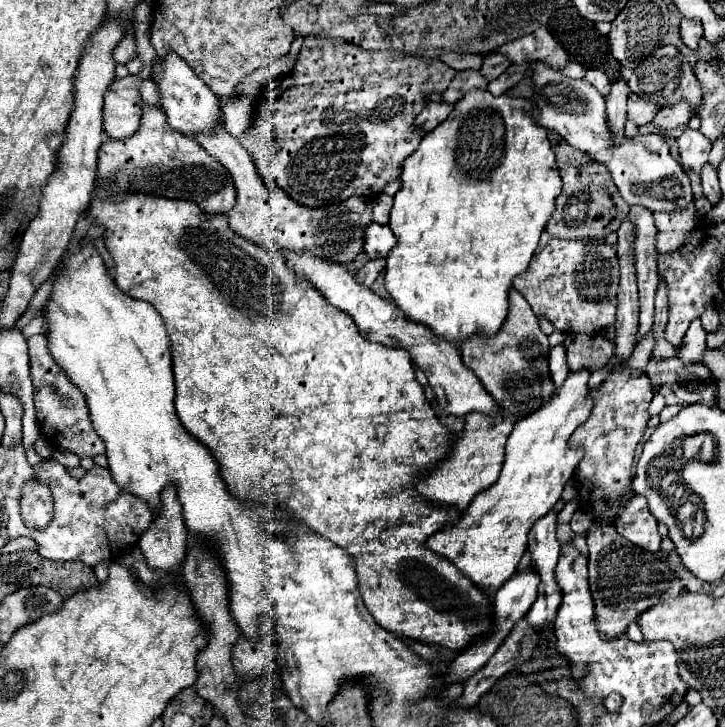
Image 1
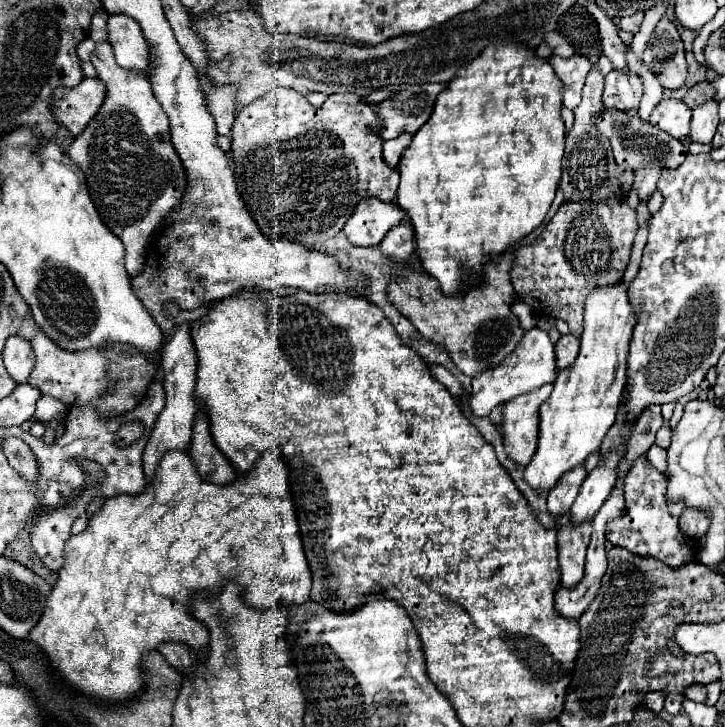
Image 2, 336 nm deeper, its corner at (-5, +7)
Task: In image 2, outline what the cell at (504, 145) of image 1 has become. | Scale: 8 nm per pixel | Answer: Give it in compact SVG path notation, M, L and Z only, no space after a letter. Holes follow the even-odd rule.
M516 41L490 43L474 61L470 61L466 67L462 67L456 73L456 77L446 85L446 89L436 97L436 105L434 105L430 119L426 121L426 125L422 125L422 129L418 129L412 143L404 149L402 159L400 159L400 187L398 187L396 199L398 199L398 205L408 213L408 217L414 225L416 245L418 245L418 255L420 255L422 267L432 277L436 277L440 281L440 287L446 295L466 289L468 285L464 283L464 279L470 275L478 275L478 271L482 269L482 265L486 263L486 259L490 255L504 253L510 245L514 245L516 241L520 241L528 233L532 233L546 217L546 213L552 205L556 187L560 183L560 173L562 173L562 155L564 155L564 137L566 137L564 121L560 115L562 87L564 85L558 79L558 75L554 73L548 59L536 57L534 49L528 49Z

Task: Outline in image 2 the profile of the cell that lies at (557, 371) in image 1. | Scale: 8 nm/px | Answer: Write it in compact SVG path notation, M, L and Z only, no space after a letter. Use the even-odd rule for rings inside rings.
M534 327L524 333L522 341L514 349L514 353L510 353L510 357L506 357L500 365L494 365L492 369L478 373L472 379L472 393L468 397L470 411L474 417L488 417L496 405L506 403L522 393L530 393L542 387L544 383L554 383L556 373L558 371L556 371L554 345L550 343L550 337L546 331L540 331L538 327Z

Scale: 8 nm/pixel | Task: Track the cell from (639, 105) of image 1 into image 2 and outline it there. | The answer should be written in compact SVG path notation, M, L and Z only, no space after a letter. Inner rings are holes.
M664 99L652 111L650 123L670 133L670 137L674 139L684 139L690 133L690 119L692 119L690 107L686 107L682 101L676 99Z

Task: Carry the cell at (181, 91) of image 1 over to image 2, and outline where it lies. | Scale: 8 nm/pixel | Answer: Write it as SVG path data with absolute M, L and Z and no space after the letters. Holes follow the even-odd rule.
M122 13L108 17L108 41L114 49L116 63L128 69L148 73L150 69L150 47L142 37L140 25Z

